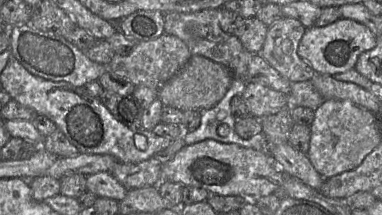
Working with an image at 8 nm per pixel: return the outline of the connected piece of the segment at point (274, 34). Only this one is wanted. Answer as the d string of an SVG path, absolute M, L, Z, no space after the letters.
M283 16L268 27L266 39L260 52L266 62L290 82L309 81L315 75L312 67L297 53L305 31L306 28L299 20Z

